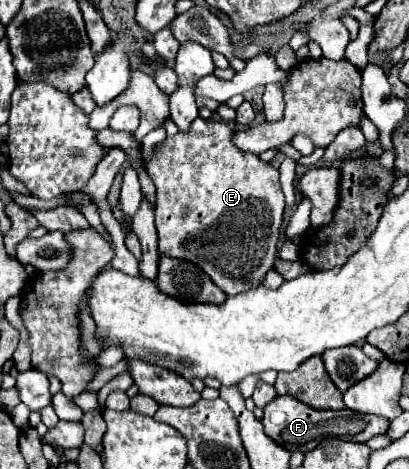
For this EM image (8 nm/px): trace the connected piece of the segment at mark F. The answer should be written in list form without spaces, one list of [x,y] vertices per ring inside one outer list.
[[[278,396],[270,406],[264,408],[264,432],[280,446],[284,446],[290,452],[310,452],[314,450],[322,438],[342,438],[342,440],[354,440],[354,442],[368,442],[372,436],[386,434],[390,428],[390,420],[382,416],[366,416],[358,414],[354,410],[342,408],[342,410],[316,410],[306,406],[304,402],[290,398],[290,396]]]

